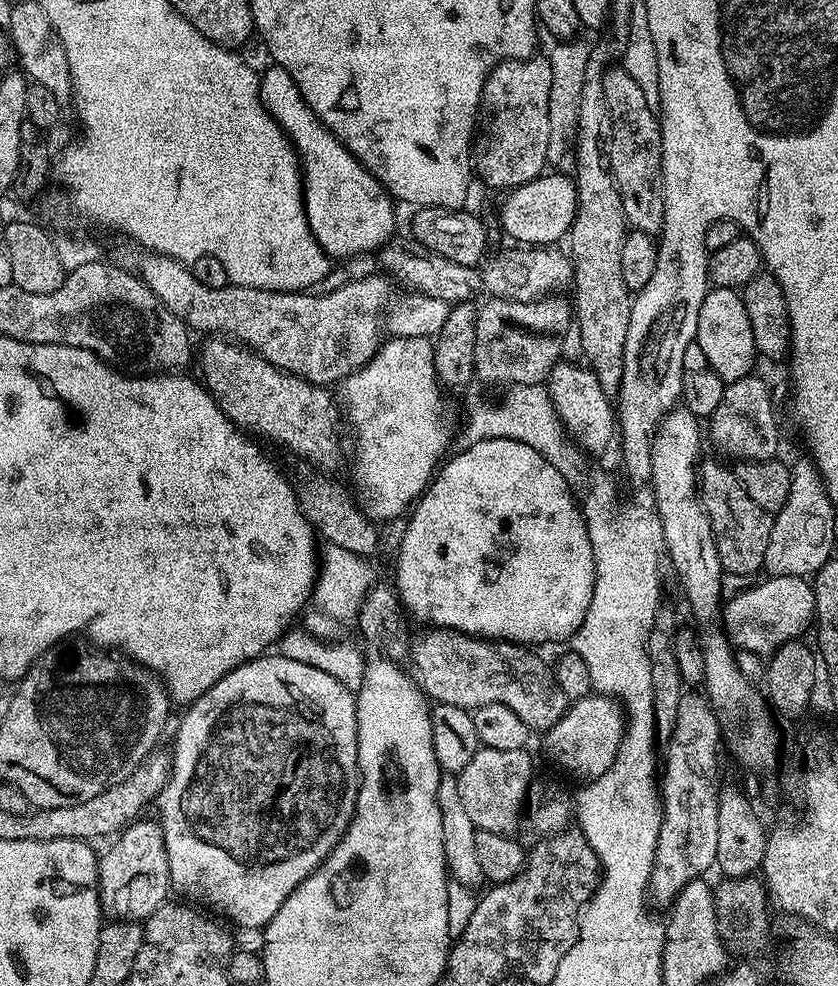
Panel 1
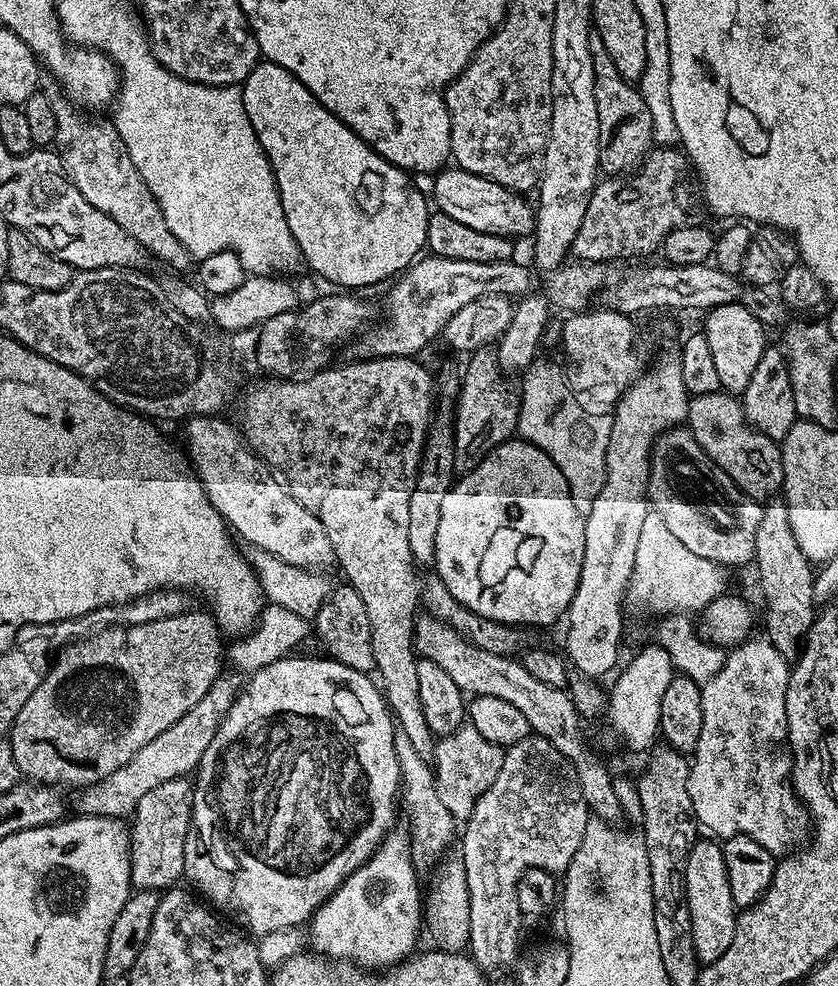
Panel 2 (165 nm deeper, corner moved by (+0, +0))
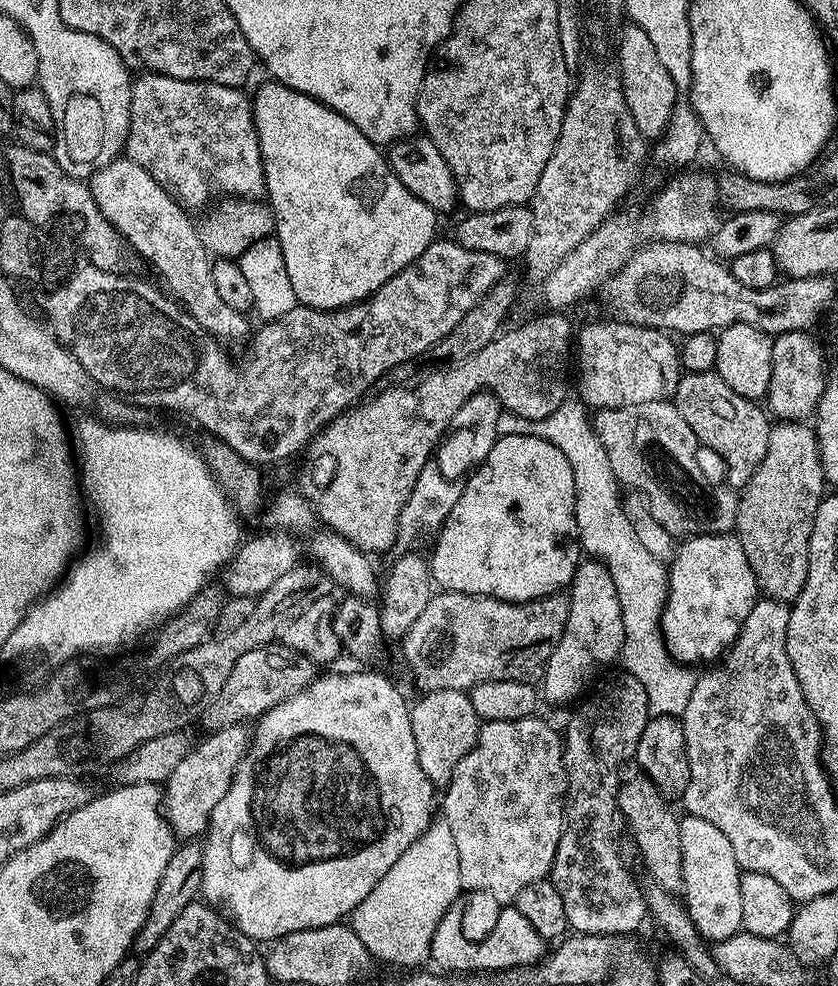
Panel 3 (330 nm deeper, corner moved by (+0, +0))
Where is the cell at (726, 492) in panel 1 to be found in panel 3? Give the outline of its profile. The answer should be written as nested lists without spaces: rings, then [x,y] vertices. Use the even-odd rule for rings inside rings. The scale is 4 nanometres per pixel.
[[[671,399],[652,402],[641,402],[638,405],[624,405],[621,408],[605,408],[594,416],[594,427],[606,454],[610,458],[621,485],[641,492],[650,502],[650,514],[666,526],[673,538],[689,536],[726,536],[736,527],[738,518],[738,496],[727,483],[715,484],[704,473],[704,464],[696,453],[698,441],[694,430],[686,426],[686,418],[678,414]]]

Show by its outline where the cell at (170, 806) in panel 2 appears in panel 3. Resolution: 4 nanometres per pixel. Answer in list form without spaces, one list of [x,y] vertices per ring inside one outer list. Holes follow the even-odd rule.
[[[247,723],[231,724],[207,734],[209,736],[200,745],[197,743],[191,747],[162,788],[164,816],[173,833],[184,842],[195,841],[207,833],[208,818],[212,815],[214,806],[222,802],[226,790],[230,790],[230,782],[247,754],[250,743],[250,728]]]

